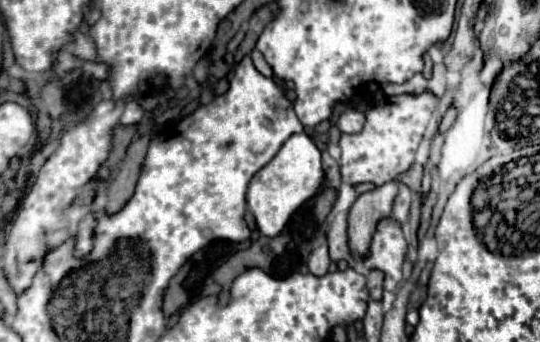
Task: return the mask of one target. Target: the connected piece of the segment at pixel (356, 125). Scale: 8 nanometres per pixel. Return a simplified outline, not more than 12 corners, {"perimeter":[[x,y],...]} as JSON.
{"perimeter":[[346,110],[338,116],[338,128],[356,134],[364,126],[360,110]]}

